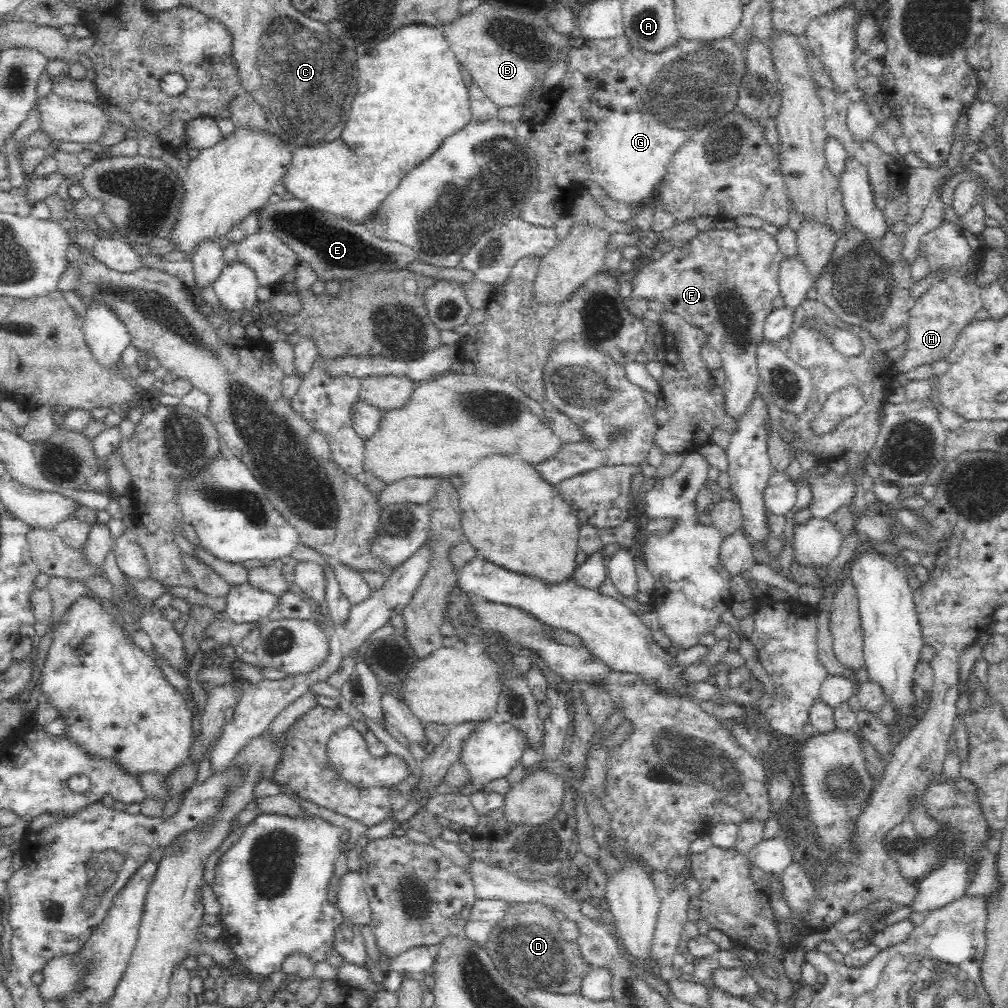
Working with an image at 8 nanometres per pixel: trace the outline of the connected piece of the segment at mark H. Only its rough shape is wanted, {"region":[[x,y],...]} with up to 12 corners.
{"region":[[942,222],[917,256],[940,280],[908,312],[894,371],[948,360],[983,308],[974,281],[990,247]]}

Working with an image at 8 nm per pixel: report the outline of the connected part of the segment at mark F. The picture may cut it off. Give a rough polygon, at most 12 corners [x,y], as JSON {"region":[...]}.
{"region":[[699,231],[634,270],[720,354],[727,410],[756,392],[779,295],[774,235]]}

